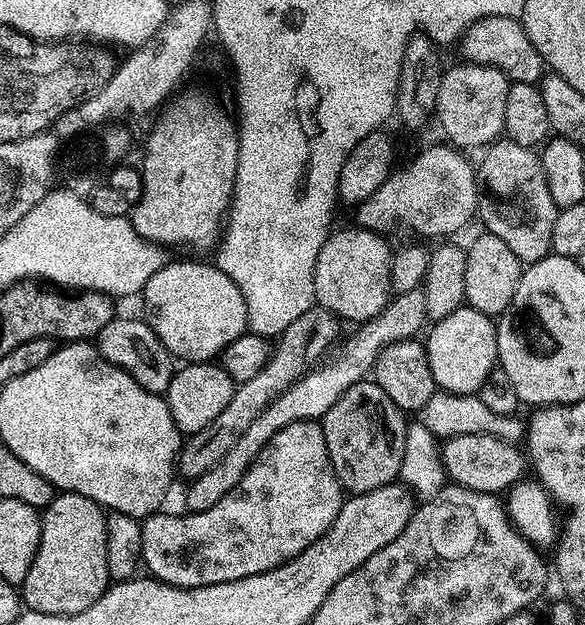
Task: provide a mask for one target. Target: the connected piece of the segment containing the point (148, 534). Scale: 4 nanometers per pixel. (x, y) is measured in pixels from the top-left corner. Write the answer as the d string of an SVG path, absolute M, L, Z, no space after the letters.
M299 420L278 430L278 434L274 434L274 438L270 438L270 442L254 458L254 462L246 470L243 478L236 481L234 490L230 490L230 494L226 494L226 498L222 498L222 502L218 502L218 506L210 506L210 510L201 512L187 511L183 516L171 516L157 511L151 516L143 517L140 526L142 564L144 568L148 567L152 571L149 573L155 579L161 580L163 584L173 584L175 588L201 588L211 584L234 582L238 578L246 578L254 574L262 574L266 570L274 570L278 566L282 566L287 560L293 560L298 554L302 554L302 550L306 550L306 546L313 544L322 534L326 534L326 530L334 522L334 518L338 518L338 510L344 504L345 499L345 493L332 469L330 454L326 450L323 427L316 420Z

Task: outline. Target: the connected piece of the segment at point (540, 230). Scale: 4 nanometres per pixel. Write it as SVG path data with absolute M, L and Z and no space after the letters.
M501 138L488 145L484 156L478 160L478 188L482 195L478 200L478 220L481 220L487 232L502 238L514 254L518 254L521 264L527 266L546 258L552 252L552 235L558 211L554 198L550 198L550 186L546 186L546 170L539 155L518 142Z

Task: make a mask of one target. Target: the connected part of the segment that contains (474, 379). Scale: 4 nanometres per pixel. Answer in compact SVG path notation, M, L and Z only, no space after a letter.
M465 306L454 310L454 314L435 321L431 327L427 329L426 347L437 389L463 396L479 393L482 382L486 382L498 364L493 317Z

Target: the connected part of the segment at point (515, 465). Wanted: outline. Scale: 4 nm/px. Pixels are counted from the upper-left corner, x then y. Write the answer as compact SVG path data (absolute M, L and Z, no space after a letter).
M486 434L449 436L442 444L444 471L447 479L475 492L507 493L526 472L526 456L515 443L499 440Z

